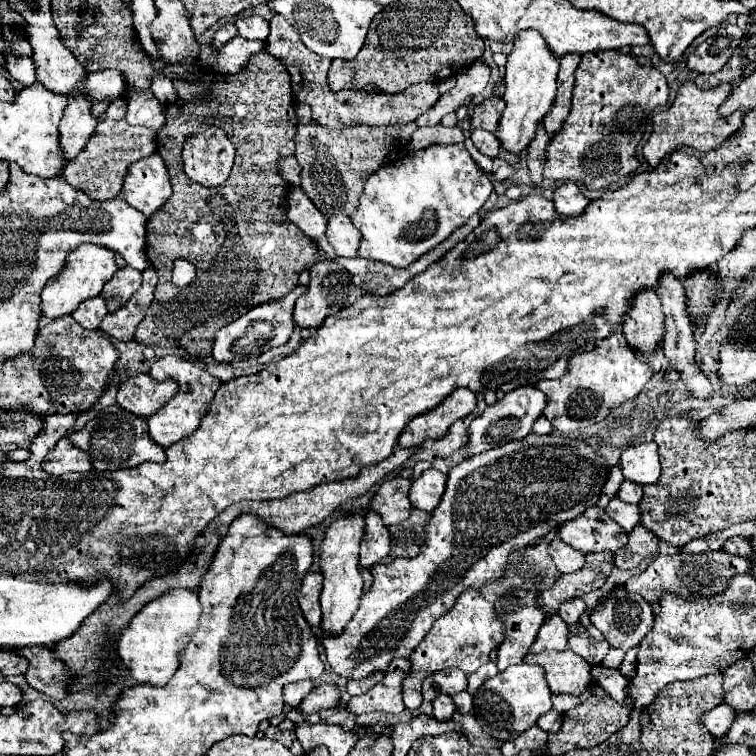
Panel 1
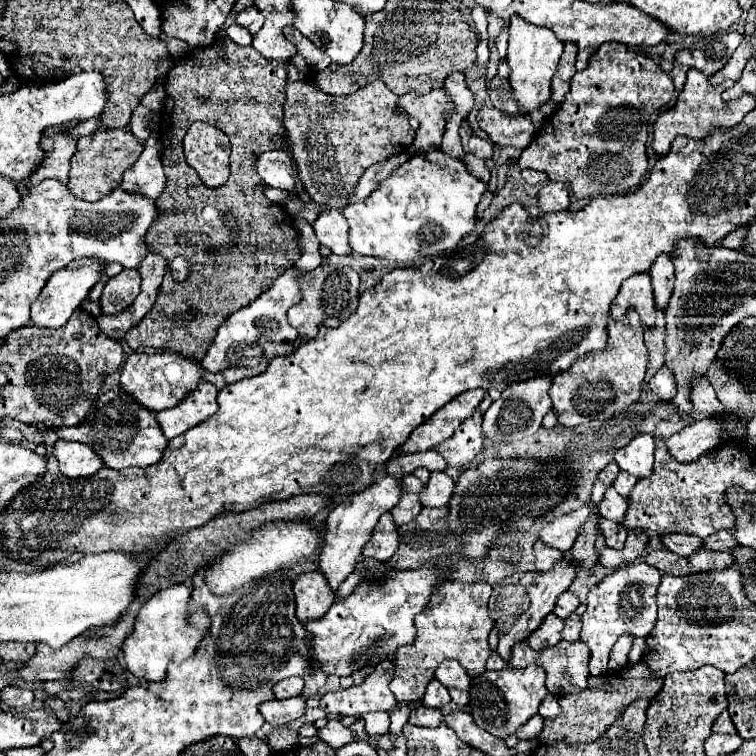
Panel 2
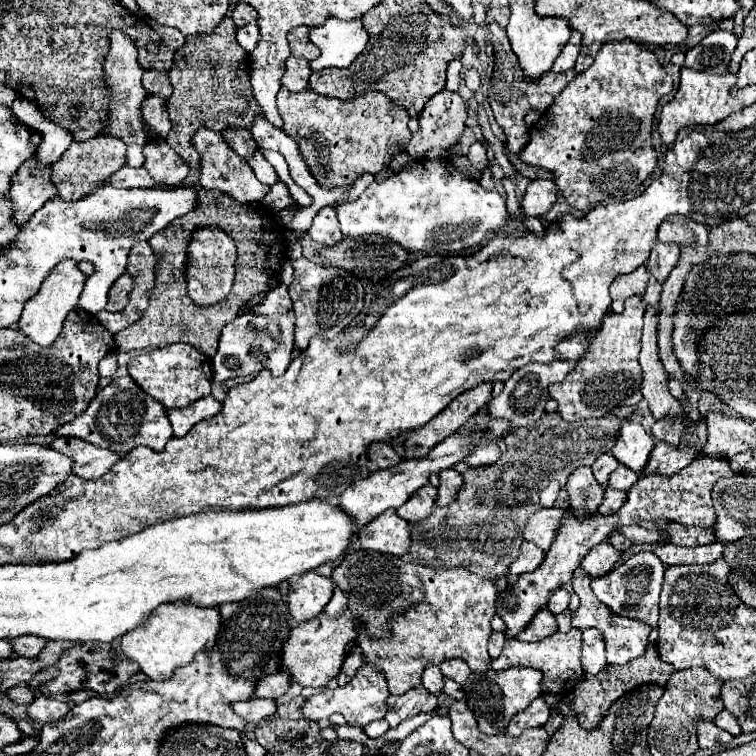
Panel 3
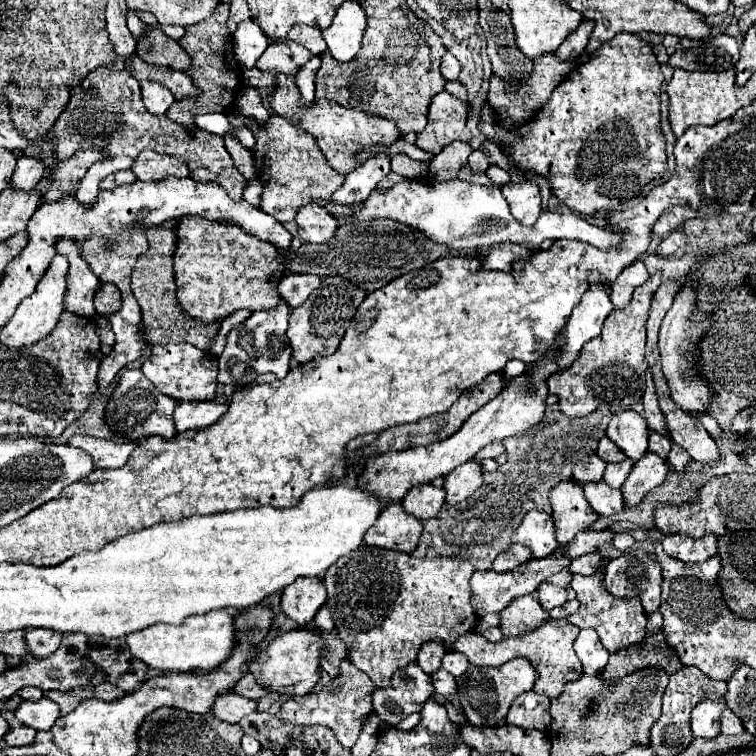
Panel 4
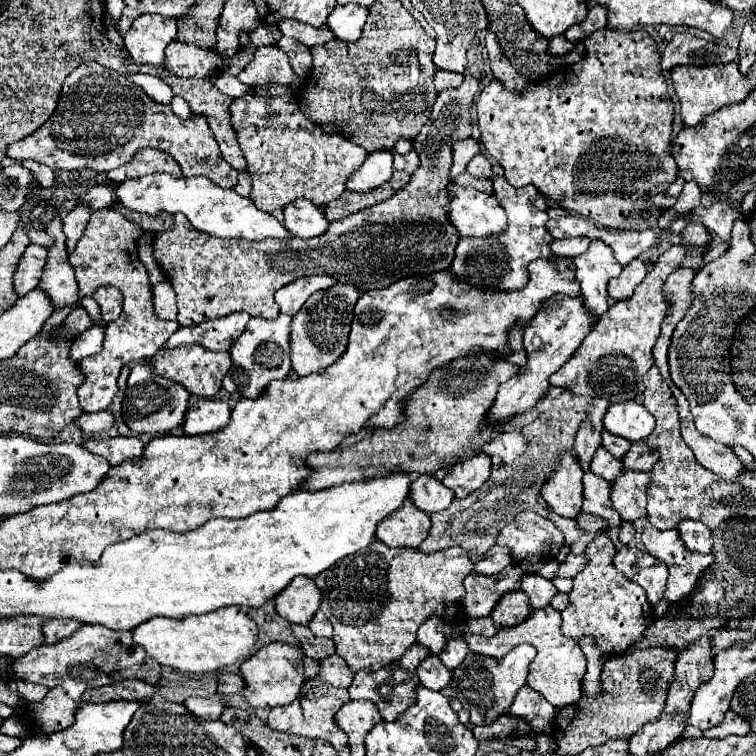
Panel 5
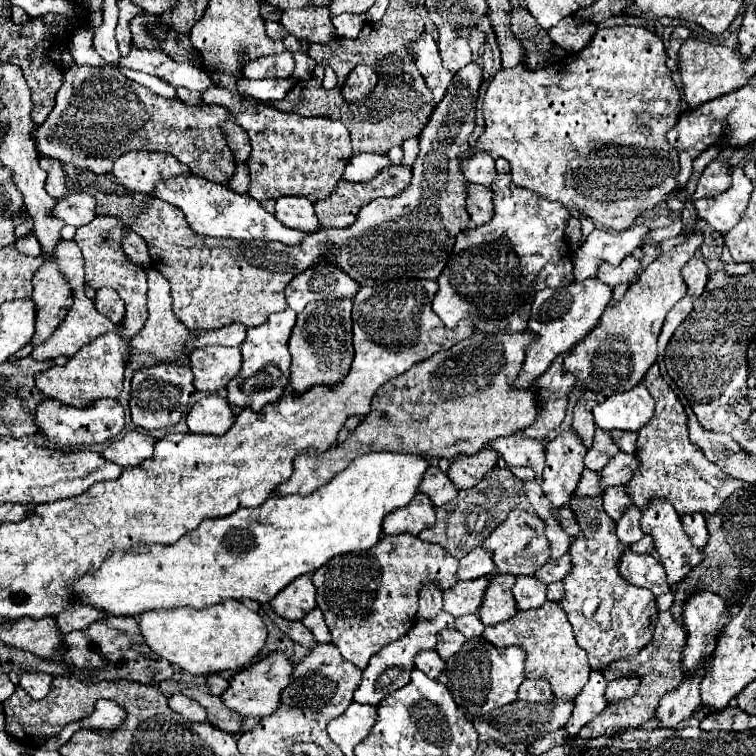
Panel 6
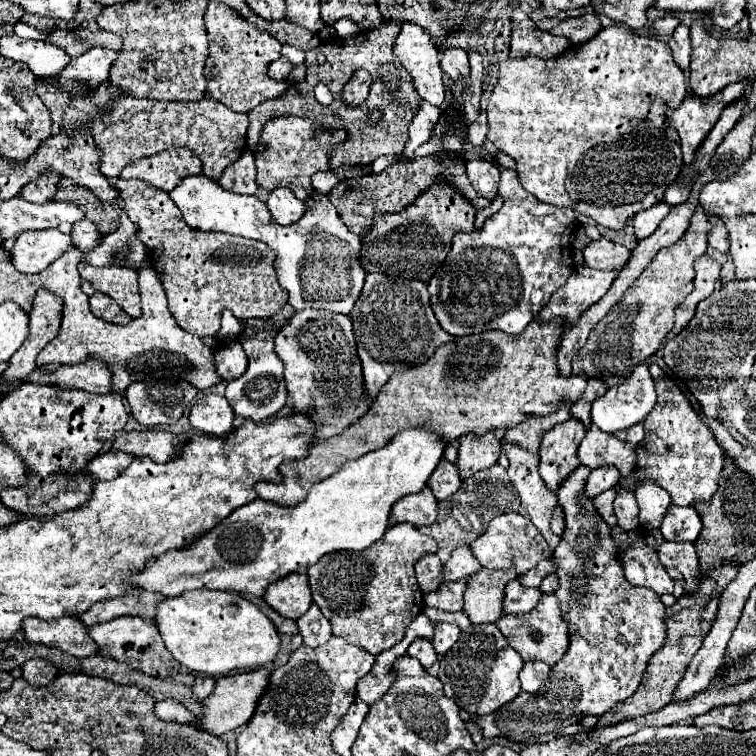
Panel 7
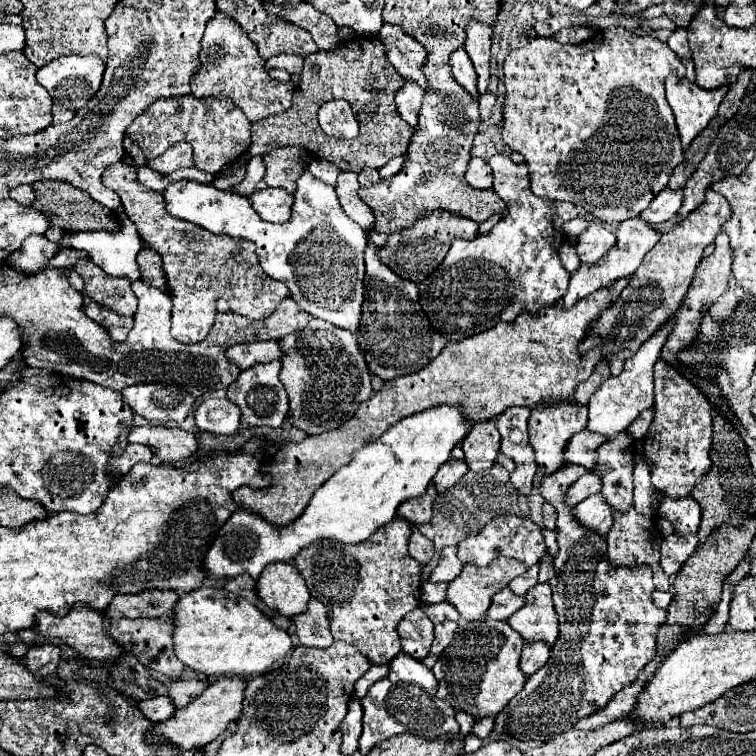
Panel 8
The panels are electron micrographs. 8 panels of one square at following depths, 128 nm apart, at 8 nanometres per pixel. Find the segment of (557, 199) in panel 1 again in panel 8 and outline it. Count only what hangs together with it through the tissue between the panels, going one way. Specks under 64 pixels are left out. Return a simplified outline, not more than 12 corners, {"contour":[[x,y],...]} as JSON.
{"contour":[[492,156],[506,216],[456,238],[420,304],[454,342],[566,294],[570,202]]}

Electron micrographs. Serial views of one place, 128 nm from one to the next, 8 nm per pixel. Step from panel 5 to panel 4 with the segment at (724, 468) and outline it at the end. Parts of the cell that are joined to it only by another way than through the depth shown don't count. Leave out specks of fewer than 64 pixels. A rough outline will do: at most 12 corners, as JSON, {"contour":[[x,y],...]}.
{"contour":[[660,366],[656,396],[670,438],[694,460],[716,464],[716,442],[706,428],[674,404]]}

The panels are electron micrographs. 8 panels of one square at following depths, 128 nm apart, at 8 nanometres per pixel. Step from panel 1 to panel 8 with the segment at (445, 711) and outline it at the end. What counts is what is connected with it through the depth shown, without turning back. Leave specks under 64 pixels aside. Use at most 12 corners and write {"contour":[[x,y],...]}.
{"contour":[[412,526],[410,556],[426,566],[434,556],[434,544]]}

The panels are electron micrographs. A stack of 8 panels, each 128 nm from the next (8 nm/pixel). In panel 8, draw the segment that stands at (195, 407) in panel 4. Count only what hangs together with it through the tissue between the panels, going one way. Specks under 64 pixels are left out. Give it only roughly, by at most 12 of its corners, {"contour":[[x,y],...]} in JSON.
{"contour":[[228,398],[198,406],[194,422],[204,432],[230,436],[240,410]]}

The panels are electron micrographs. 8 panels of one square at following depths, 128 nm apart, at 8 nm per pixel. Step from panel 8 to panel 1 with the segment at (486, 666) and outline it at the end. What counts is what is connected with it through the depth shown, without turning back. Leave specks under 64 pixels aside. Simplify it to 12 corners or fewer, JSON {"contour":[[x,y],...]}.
{"contour":[[544,668],[488,678],[472,714],[506,742],[552,710]]}

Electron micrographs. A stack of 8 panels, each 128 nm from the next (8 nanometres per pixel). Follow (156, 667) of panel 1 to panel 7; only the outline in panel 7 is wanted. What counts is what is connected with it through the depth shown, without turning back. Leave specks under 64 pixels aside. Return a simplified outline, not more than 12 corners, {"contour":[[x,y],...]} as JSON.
{"contour":[[236,592],[158,602],[182,666],[208,676],[274,660],[280,636]]}

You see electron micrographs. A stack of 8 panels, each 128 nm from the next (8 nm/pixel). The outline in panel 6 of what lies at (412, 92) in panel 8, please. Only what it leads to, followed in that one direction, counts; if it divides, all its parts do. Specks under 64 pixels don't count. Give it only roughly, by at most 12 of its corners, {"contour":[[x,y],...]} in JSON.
{"contour":[[418,138],[402,144],[402,164],[412,166],[418,156]]}

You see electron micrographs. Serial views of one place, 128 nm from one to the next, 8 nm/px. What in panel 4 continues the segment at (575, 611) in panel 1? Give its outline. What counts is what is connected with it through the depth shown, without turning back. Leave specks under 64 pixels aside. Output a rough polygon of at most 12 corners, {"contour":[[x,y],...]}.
{"contour":[[550,582],[538,586],[536,598],[546,612],[568,600],[566,590]]}

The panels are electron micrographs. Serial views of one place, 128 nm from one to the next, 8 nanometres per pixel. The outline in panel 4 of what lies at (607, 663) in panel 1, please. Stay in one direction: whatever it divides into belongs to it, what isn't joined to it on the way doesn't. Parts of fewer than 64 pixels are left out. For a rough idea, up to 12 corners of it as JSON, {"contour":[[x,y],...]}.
{"contour":[[602,568],[576,574],[580,608],[568,618],[598,632],[608,652],[646,638],[640,600],[614,598]]}

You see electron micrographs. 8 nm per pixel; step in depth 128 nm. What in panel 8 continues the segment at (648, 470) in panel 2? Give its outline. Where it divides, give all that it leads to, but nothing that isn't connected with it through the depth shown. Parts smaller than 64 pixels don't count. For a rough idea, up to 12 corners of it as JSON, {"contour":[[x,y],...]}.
{"contour":[[660,328],[592,394],[588,430],[624,432],[654,404]]}

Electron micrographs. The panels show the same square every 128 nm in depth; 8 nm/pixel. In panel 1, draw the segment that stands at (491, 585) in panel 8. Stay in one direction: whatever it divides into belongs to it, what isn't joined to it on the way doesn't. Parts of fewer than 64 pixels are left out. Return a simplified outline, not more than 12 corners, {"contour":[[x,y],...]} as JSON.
{"contour":[[552,616],[542,624],[530,652],[564,650],[566,622]]}

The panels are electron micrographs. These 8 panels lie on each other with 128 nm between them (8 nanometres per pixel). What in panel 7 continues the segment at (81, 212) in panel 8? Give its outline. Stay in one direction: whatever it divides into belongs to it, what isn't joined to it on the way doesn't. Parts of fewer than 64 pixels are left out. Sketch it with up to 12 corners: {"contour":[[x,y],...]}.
{"contour":[[62,182],[54,198],[74,200],[102,236],[120,224],[114,206],[102,204],[88,188]]}

